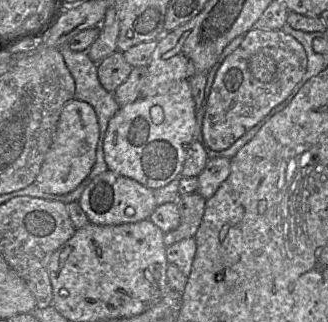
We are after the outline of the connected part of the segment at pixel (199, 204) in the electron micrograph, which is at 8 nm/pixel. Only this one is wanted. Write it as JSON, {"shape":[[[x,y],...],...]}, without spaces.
{"shape":[[[195,192],[179,196],[176,204],[180,213],[180,224],[175,230],[164,234],[166,247],[195,236],[203,219],[206,200]]]}

